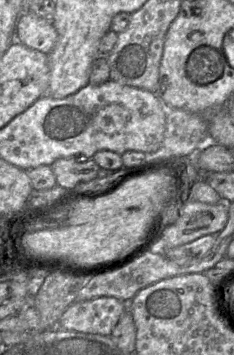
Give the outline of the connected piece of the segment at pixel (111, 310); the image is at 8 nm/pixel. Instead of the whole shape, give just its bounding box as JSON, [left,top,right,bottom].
[57,297,127,336]

